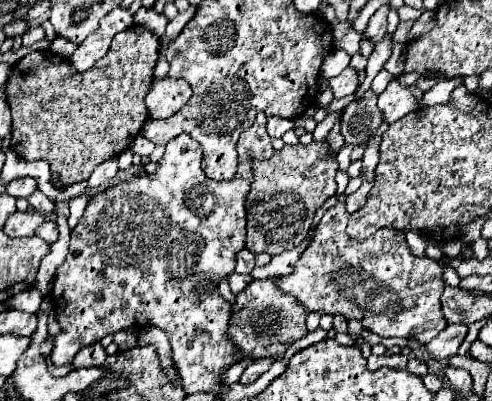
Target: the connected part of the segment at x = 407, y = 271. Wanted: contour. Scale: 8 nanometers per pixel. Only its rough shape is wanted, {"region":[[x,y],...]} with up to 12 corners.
{"region":[[336,202],[280,278],[310,312],[428,344],[448,326],[442,266]]}

